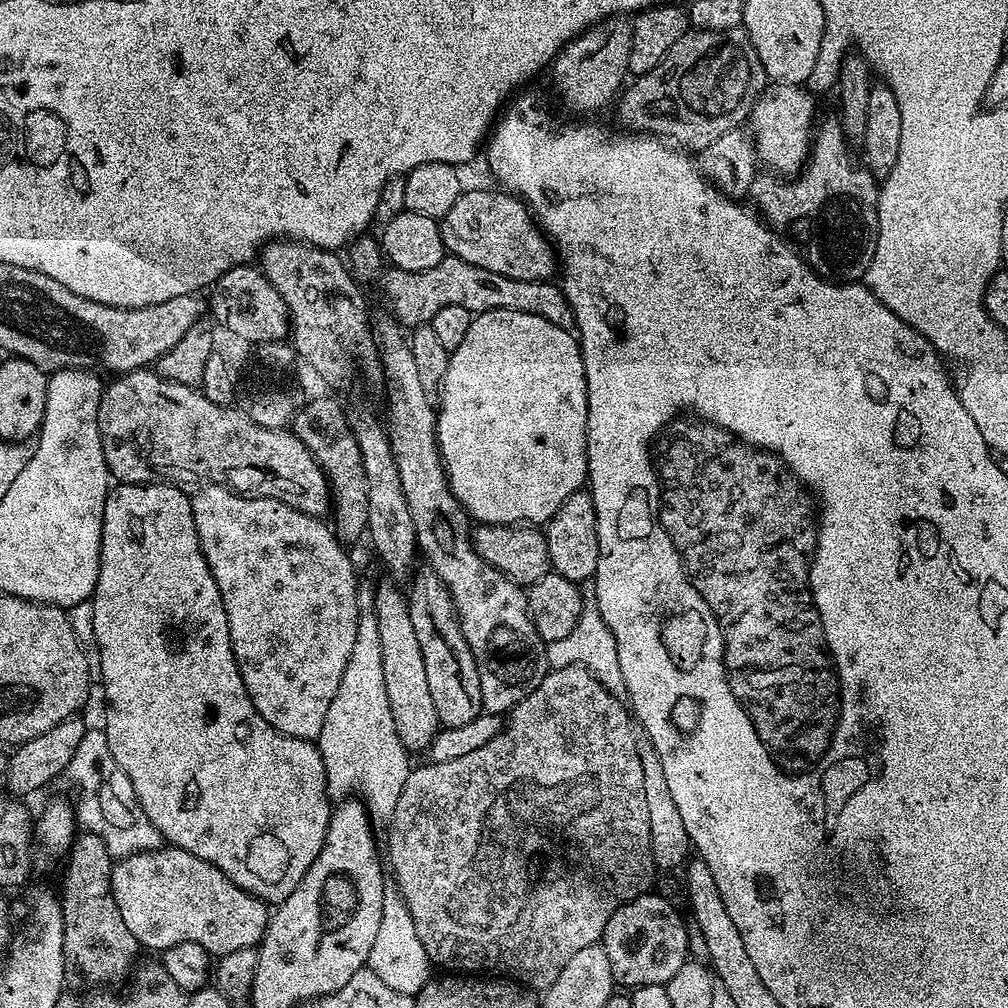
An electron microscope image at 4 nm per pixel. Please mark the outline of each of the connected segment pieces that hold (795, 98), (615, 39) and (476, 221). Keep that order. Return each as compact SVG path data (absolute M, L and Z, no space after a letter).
M773 83L772 88L768 88L764 93L756 96L756 105L750 110L750 135L756 146L756 155L759 163L764 164L765 169L771 170L776 174L795 174L804 166L808 159L808 150L812 146L812 137L814 135L814 125L817 123L816 100L807 87L798 84L778 84Z
M609 18L592 25L589 31L581 32L561 48L560 55L550 65L550 73L557 94L570 111L592 112L608 103L609 107L617 99L626 84L624 76L629 75L631 41L631 23L624 18Z
M484 188L461 191L458 202L454 202L454 206L450 206L450 210L446 210L439 221L445 253L458 257L462 262L470 262L470 266L482 266L482 270L490 270L506 278L518 278L522 282L551 281L552 275L558 272L558 257L552 241L545 236L535 216L522 200L503 190L495 191L487 192Z

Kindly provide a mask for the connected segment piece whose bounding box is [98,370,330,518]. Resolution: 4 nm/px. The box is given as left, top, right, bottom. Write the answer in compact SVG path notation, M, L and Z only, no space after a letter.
M137 370L135 372L126 372L115 377L113 384L109 383L100 396L100 405L98 406L98 430L100 431L100 441L104 451L104 461L108 467L109 477L113 481L122 484L174 484L177 486L203 486L205 484L222 484L225 488L232 489L238 496L249 496L250 498L270 498L290 506L307 516L327 517L330 512L330 489L328 479L323 470L318 466L318 462L310 450L297 436L290 430L283 428L267 428L258 426L249 418L247 411L236 409L236 406L225 406L210 402L196 388L182 386L178 382L163 380L154 370Z

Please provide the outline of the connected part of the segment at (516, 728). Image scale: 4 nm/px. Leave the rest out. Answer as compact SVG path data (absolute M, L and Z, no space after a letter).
M571 664L549 670L533 692L507 713L502 731L490 738L486 746L450 762L428 762L425 768L413 767L409 771L406 786L402 786L402 794L398 798L398 806L394 806L394 814L386 824L386 864L391 879L392 876L396 879L395 891L404 899L406 910L410 910L410 918L414 918L414 930L418 930L418 938L422 938L428 959L437 969L451 970L456 974L499 974L526 988L548 989L578 950L601 943L606 922L610 922L610 914L614 914L618 906L630 902L635 896L645 895L651 889L648 887L652 884L652 875L657 875L658 869L650 846L650 817L642 783L642 758L636 745L638 732L635 731L633 717L621 697L608 693L606 686L602 686L602 682L598 682L598 678L594 678L594 674L585 668Z

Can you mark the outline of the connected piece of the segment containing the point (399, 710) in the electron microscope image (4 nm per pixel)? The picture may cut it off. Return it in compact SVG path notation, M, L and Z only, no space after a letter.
M395 583L392 584L375 585L374 588L374 610L378 618L378 638L382 641L382 675L384 675L386 681L386 698L390 698L390 714L394 714L394 730L398 730L398 738L402 742L402 746L407 748L409 753L423 753L431 746L432 740L435 738L436 733L440 731L442 725L438 714L434 710L434 701L430 698L430 686L426 682L426 666L422 663L422 650L418 647L418 637L414 635L414 622L410 622L410 610L408 609L405 593L403 591L399 592L399 590L395 588L397 585Z

